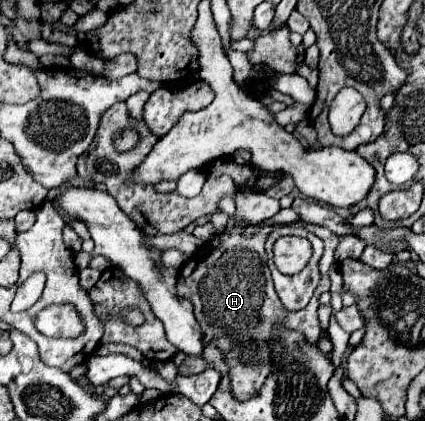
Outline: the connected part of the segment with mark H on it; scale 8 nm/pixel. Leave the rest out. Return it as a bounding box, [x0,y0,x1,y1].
[177,226,339,402]

